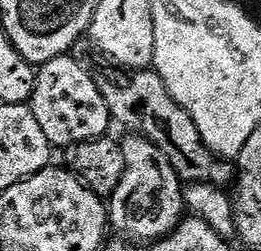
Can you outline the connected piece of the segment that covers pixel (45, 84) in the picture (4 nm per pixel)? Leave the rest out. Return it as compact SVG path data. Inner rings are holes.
M72 54L59 56L36 68L30 107L38 126L42 126L42 134L46 134L56 150L71 150L87 140L107 137L108 127L114 124L106 98L102 98L102 94L98 94L98 86L94 86L94 77Z

